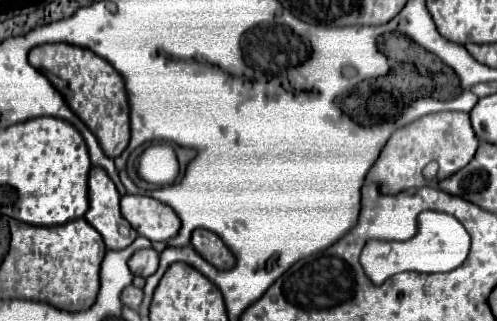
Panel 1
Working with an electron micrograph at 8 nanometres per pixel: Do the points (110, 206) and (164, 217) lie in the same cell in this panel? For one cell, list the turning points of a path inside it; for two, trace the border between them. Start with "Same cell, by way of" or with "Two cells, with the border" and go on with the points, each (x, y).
Two cells, with the border (121, 197), (120, 208), (122, 216), (128, 220), (130, 226), (139, 235)

